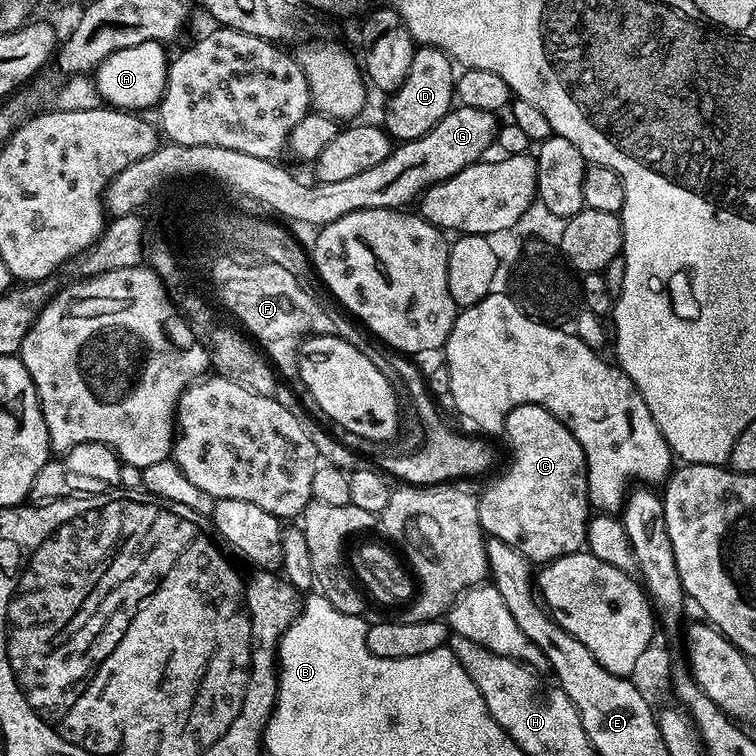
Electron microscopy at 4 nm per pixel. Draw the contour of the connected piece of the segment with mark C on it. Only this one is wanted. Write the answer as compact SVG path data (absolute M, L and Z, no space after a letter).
M523 404L514 410L510 410L510 414L504 419L503 435L508 436L508 444L516 451L516 457L512 460L512 465L489 486L483 493L479 493L479 510L478 518L485 533L491 539L501 540L510 546L514 546L514 550L521 552L526 559L532 561L533 565L543 566L552 560L558 559L560 556L569 556L571 552L579 552L585 547L588 538L588 521L590 519L590 505L588 502L588 464L584 461L584 451L582 446L578 446L578 438L574 438L574 434L570 434L570 430L558 418L554 418L554 414L547 412L542 406L537 404Z

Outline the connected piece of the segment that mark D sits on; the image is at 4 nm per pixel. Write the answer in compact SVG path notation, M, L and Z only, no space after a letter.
M417 47L414 62L410 62L410 74L406 74L406 82L402 82L398 91L387 97L388 109L382 119L384 131L396 142L422 138L422 134L429 132L447 112L452 111L457 75L453 57L445 54L441 48Z

